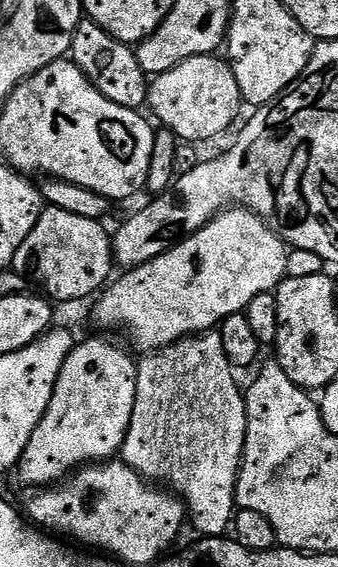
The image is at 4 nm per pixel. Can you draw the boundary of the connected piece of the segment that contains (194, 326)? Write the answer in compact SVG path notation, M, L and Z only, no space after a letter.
M244 208L223 210L202 230L182 238L170 250L155 256L155 260L126 269L122 273L125 275L96 299L93 318L105 330L126 330L141 352L161 350L183 338L220 327L227 316L245 312L260 293L274 293L287 277L288 255L285 241L258 214Z

